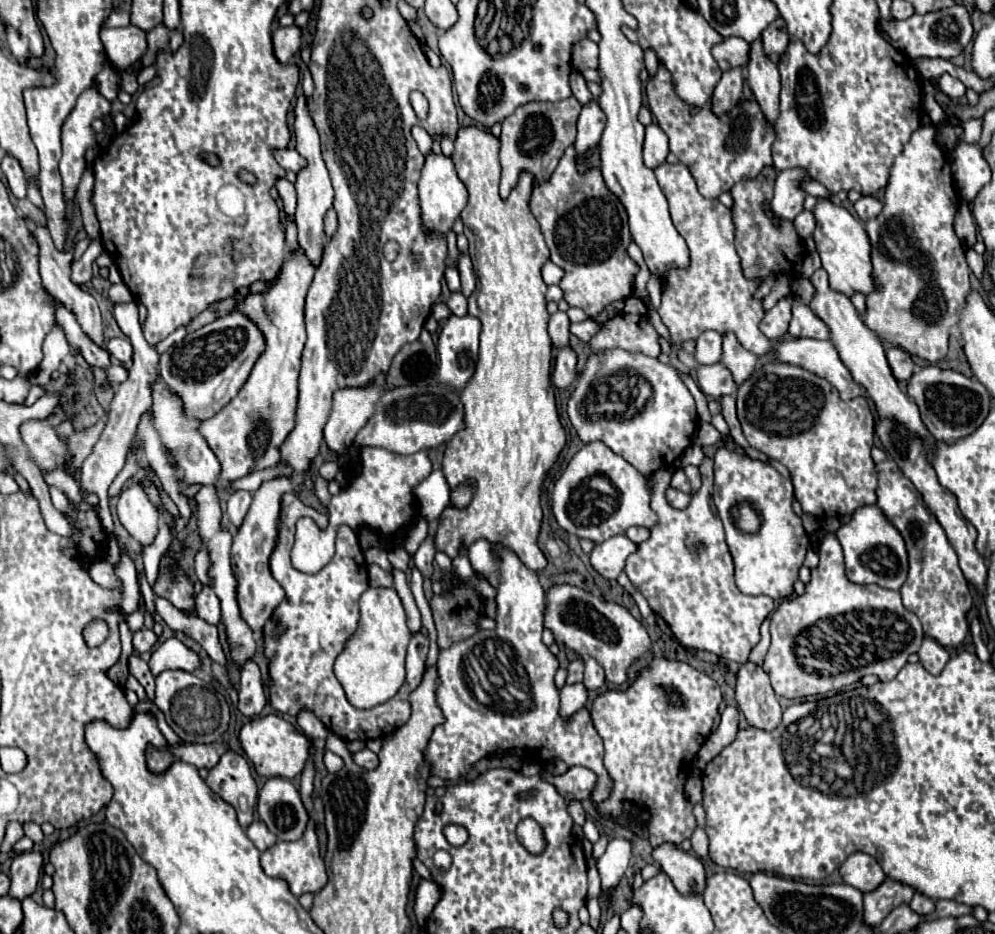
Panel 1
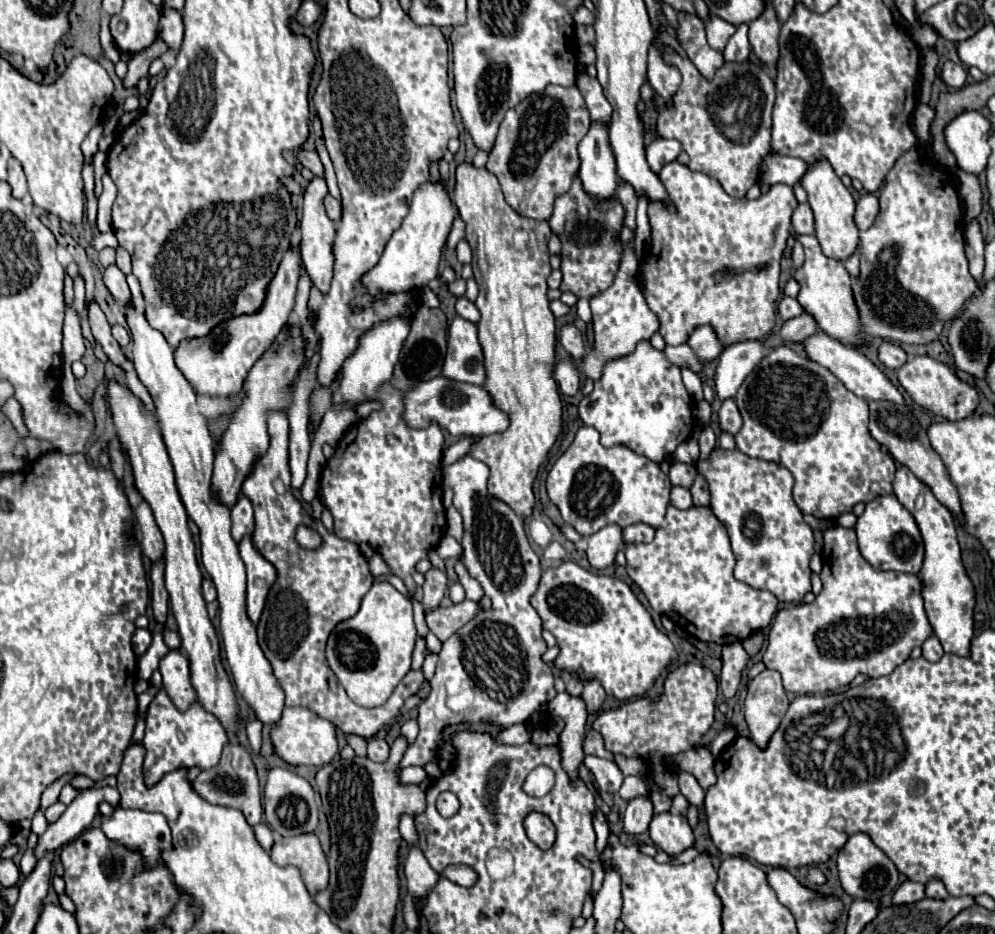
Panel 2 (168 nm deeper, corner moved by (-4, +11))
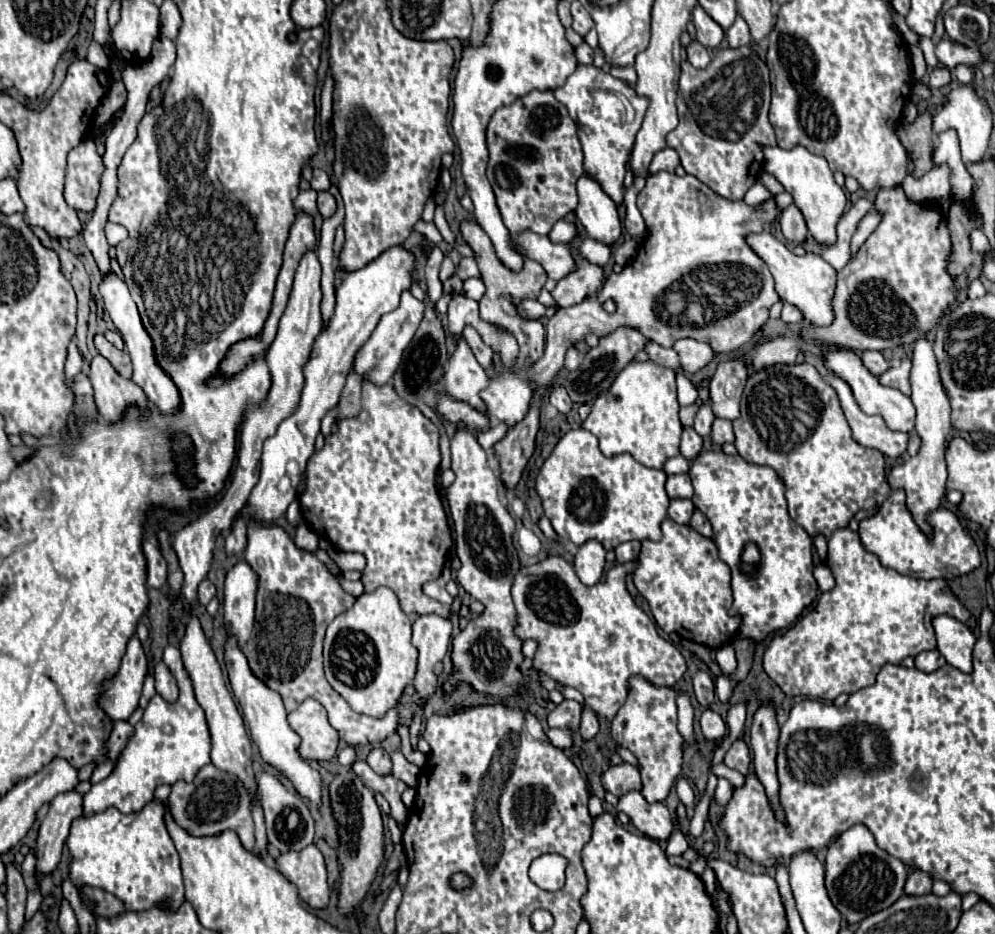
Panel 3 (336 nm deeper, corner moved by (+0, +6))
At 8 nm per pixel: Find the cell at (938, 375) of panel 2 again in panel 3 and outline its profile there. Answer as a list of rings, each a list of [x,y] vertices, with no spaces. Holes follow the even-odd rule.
[[[901,359],[899,367],[891,367],[887,373],[883,373],[879,377],[879,381],[887,387],[895,387],[899,389],[903,395],[911,395],[911,385],[909,385],[909,369],[911,369],[911,361],[909,359]]]

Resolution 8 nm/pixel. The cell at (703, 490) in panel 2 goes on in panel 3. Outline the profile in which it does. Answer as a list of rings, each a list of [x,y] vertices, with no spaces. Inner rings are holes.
[[[695,509],[695,513],[693,513],[689,525],[691,525],[695,531],[699,531],[701,535],[705,535],[705,537],[711,537],[711,535],[713,535],[713,531],[711,531],[711,523],[707,521],[707,517],[705,517],[699,509]]]

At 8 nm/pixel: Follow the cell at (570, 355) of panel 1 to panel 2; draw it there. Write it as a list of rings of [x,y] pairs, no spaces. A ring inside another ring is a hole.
[[[571,360],[559,362],[559,364],[555,366],[553,378],[555,378],[555,382],[559,384],[559,390],[561,390],[565,396],[575,396],[575,394],[577,394],[577,390],[579,390],[579,372],[577,372],[577,368],[571,364]]]

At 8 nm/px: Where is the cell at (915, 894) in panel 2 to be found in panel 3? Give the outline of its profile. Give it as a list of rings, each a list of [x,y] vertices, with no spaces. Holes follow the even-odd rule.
[[[911,871],[909,877],[907,877],[907,883],[905,883],[905,895],[911,895],[911,897],[919,897],[919,895],[927,895],[931,893],[931,877],[927,877],[927,873],[923,871]]]

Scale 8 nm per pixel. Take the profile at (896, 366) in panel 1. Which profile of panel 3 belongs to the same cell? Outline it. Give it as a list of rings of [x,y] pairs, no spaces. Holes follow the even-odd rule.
[[[863,351],[861,359],[867,365],[867,369],[871,369],[871,373],[875,375],[881,375],[889,369],[889,361],[883,357],[881,351]]]

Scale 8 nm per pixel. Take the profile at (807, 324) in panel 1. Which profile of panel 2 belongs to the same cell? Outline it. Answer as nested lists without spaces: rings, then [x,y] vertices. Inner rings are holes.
[[[803,312],[797,318],[791,318],[783,324],[779,336],[787,342],[787,344],[801,344],[805,342],[809,336],[813,336],[817,332],[817,322],[813,320],[813,316],[809,316],[807,312]]]

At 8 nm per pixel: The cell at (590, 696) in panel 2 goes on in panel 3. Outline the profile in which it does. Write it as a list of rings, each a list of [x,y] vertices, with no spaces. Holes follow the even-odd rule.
[[[589,707],[583,709],[579,731],[581,731],[583,739],[591,739],[591,737],[595,737],[595,733],[599,731],[599,719],[597,719],[597,715],[595,715],[593,709],[589,709]]]

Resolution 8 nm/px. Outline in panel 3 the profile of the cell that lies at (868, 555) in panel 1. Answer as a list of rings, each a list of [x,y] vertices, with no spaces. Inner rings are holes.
[[[893,491],[887,501],[883,501],[873,517],[859,521],[859,537],[863,547],[873,553],[883,567],[889,567],[901,575],[917,577],[917,579],[939,579],[939,577],[959,577],[963,573],[979,567],[979,551],[973,539],[963,531],[959,519],[947,511],[937,509],[929,513],[929,523],[935,529],[933,541],[929,541],[921,529],[915,525],[911,513],[905,507],[905,493]]]

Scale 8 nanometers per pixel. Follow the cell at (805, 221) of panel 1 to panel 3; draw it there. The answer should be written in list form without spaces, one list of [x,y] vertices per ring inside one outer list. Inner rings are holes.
[[[789,205],[787,209],[783,209],[783,213],[781,213],[781,217],[779,217],[779,225],[781,225],[783,235],[785,235],[789,241],[793,241],[793,243],[797,243],[797,245],[805,243],[809,231],[807,231],[807,225],[805,225],[803,213],[801,213],[795,205]]]

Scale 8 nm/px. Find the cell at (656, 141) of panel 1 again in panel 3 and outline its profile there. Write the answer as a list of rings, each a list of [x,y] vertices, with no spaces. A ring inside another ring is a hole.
[[[665,147],[665,149],[661,149],[661,151],[653,157],[653,161],[651,161],[651,165],[649,165],[649,173],[675,171],[677,165],[679,165],[679,155],[675,153],[675,149]]]

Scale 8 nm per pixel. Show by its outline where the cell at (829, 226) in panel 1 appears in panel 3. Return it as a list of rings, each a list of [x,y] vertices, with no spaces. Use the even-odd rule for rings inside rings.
[[[763,147],[765,153],[765,169],[777,177],[777,181],[783,183],[785,191],[793,195],[795,205],[801,209],[807,229],[811,237],[821,245],[821,247],[831,247],[837,241],[837,223],[839,217],[845,211],[847,197],[843,189],[835,183],[833,171],[827,165],[827,159],[815,153],[809,153],[805,147],[795,147],[791,151],[785,151],[781,147]]]

